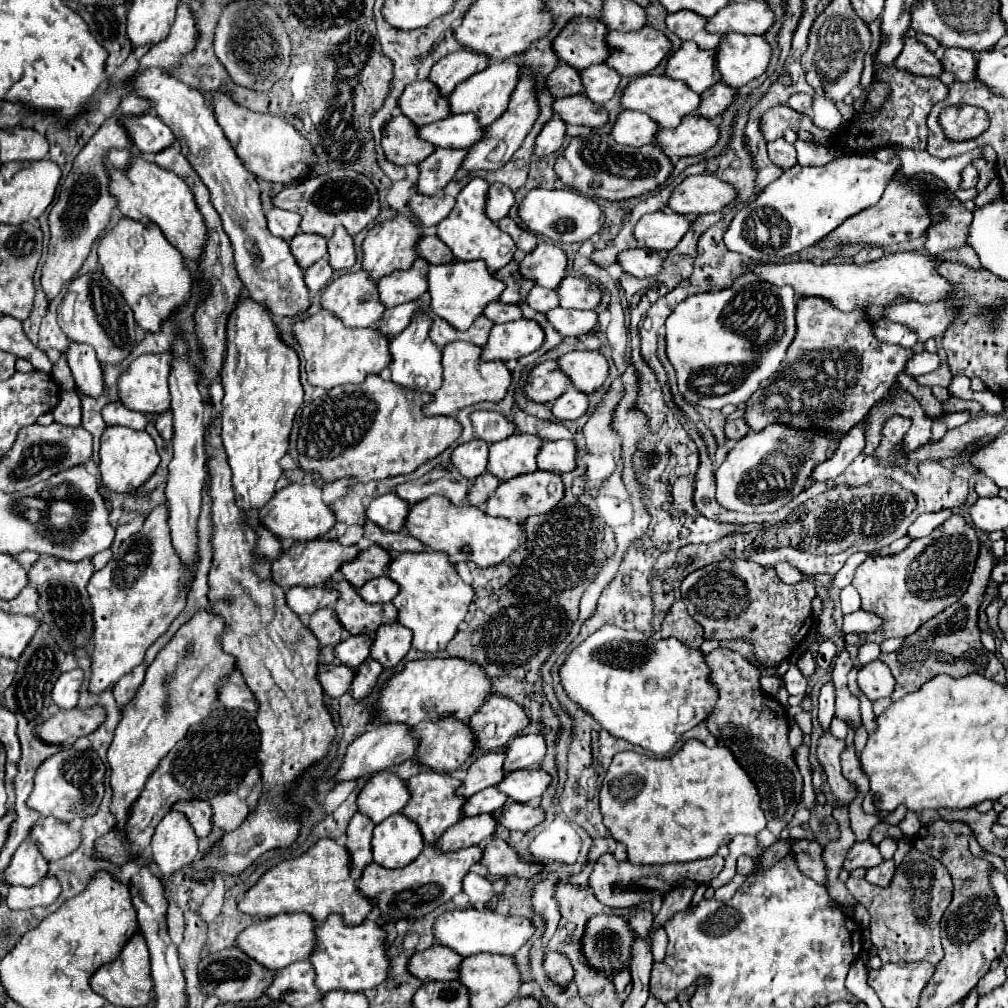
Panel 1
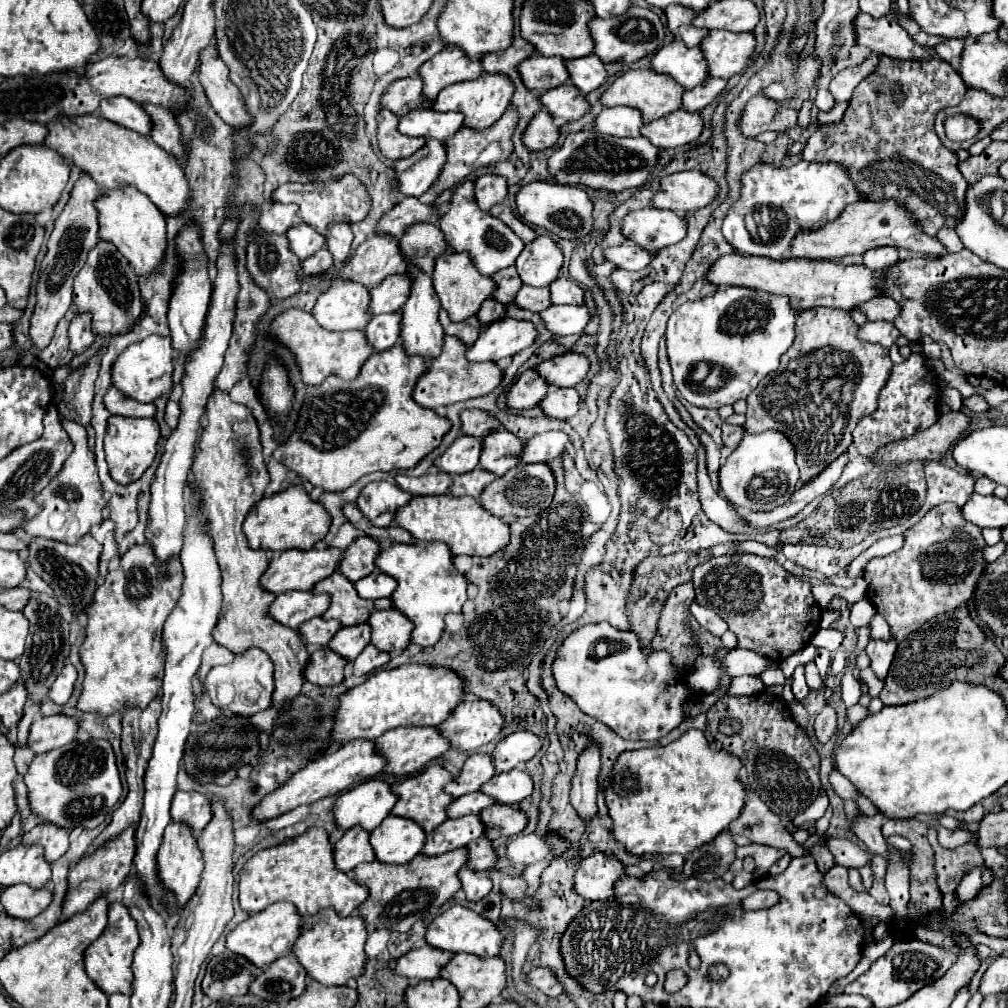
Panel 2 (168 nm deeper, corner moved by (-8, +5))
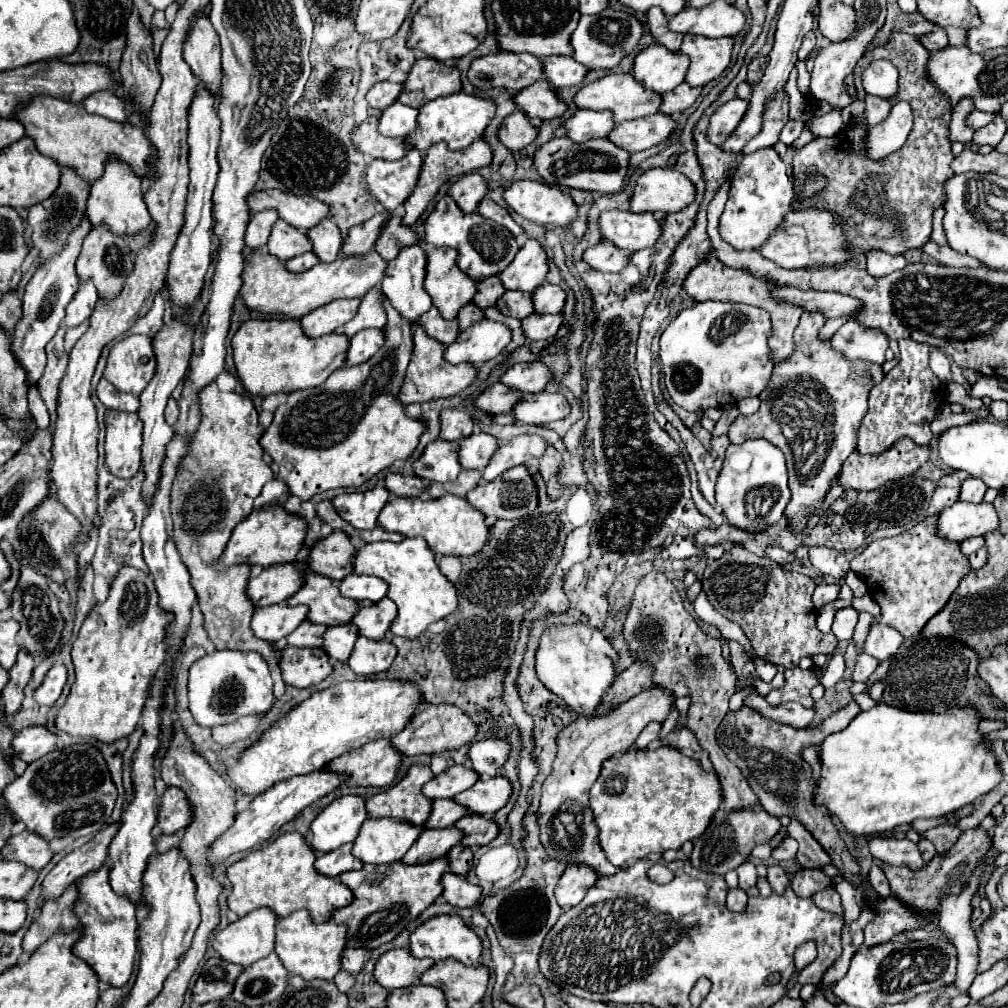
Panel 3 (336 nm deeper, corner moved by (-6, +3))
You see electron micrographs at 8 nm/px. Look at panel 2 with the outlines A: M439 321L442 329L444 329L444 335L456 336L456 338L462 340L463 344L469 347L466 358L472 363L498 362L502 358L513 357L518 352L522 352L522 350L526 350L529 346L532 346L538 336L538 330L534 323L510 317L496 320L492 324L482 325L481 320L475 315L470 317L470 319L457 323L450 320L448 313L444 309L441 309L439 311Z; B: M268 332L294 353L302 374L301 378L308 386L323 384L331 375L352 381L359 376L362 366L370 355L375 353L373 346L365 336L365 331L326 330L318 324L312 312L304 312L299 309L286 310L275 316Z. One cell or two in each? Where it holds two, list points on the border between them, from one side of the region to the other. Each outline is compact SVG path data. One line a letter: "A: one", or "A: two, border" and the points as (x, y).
A: two, border (483, 325), (480, 334), (469, 347)
B: one

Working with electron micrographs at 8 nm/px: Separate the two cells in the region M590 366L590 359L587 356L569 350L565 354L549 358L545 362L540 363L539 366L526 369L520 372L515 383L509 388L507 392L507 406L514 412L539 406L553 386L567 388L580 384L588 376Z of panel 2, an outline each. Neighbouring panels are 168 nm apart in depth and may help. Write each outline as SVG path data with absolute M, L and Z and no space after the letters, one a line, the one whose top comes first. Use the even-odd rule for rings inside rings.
M569 350L565 354L540 363L535 369L550 382L550 385L567 388L580 384L588 376L590 366L590 359L587 356Z
M535 367L520 372L507 392L507 406L514 412L539 406L553 388Z

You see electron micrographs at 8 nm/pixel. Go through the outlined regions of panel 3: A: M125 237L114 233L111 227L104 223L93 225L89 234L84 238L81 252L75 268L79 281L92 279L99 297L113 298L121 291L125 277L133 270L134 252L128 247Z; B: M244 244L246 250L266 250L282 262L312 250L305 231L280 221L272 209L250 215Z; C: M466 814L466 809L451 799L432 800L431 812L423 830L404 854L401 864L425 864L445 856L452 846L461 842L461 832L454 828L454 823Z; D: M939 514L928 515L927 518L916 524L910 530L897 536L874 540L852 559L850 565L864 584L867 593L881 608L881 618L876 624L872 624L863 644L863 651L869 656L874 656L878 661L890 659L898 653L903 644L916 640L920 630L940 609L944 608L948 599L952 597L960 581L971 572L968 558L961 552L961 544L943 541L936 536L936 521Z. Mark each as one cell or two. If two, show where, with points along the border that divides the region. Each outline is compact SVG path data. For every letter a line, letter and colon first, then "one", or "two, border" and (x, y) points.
A: one
B: two, border (278, 219), (271, 226), (267, 241), (264, 244), (265, 249)
C: two, border (453, 826), (438, 828), (423, 829)
D: two, border (879, 622), (891, 625), (906, 642)

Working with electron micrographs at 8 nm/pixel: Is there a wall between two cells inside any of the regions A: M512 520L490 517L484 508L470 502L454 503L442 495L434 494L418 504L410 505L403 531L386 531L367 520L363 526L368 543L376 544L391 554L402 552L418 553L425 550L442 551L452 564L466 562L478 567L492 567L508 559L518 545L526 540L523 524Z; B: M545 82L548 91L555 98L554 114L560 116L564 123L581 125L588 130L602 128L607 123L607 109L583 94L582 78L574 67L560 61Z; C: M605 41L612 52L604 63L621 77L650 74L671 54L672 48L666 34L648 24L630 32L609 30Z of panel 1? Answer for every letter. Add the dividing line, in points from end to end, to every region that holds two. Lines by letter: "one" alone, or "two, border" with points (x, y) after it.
A: two, border (402, 531), (408, 532), (417, 538), (426, 549)
B: two, border (582, 94), (569, 94), (555, 98)
C: one

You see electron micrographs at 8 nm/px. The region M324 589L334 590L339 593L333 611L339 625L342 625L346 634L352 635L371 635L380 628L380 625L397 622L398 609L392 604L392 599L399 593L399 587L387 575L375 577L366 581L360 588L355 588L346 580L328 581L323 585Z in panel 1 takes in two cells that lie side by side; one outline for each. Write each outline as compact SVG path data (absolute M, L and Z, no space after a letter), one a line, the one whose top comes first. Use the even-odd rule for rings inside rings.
M382 575L366 581L360 588L356 588L356 591L366 603L384 604L392 602L399 593L399 587L390 577Z
M346 580L328 581L324 589L339 593L333 611L339 625L342 625L346 634L371 635L380 628L380 625L397 622L398 609L391 602L384 604L366 603L359 597L356 588Z

